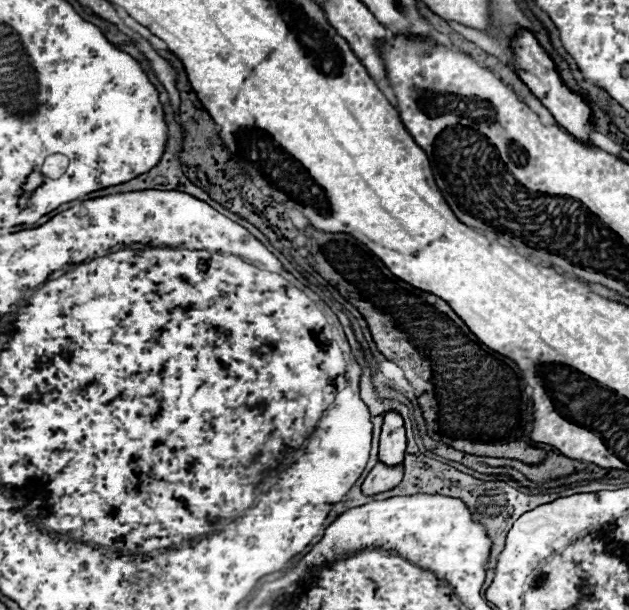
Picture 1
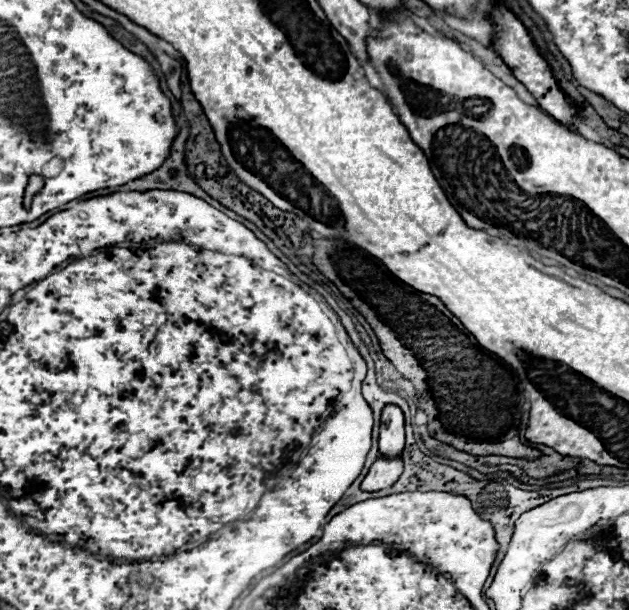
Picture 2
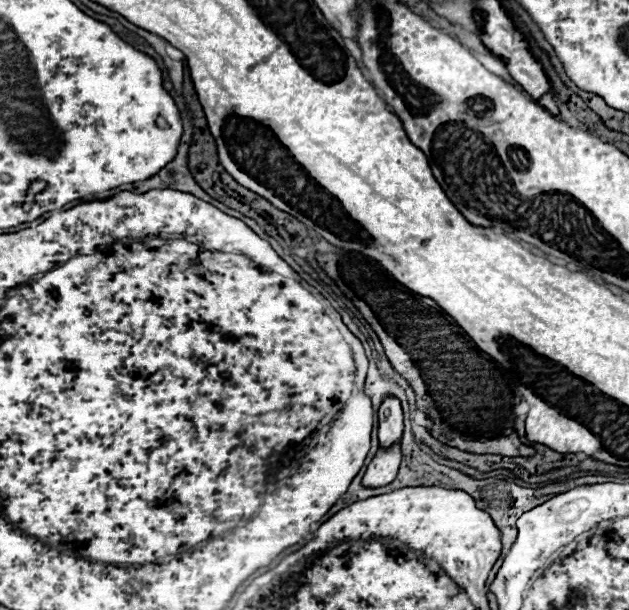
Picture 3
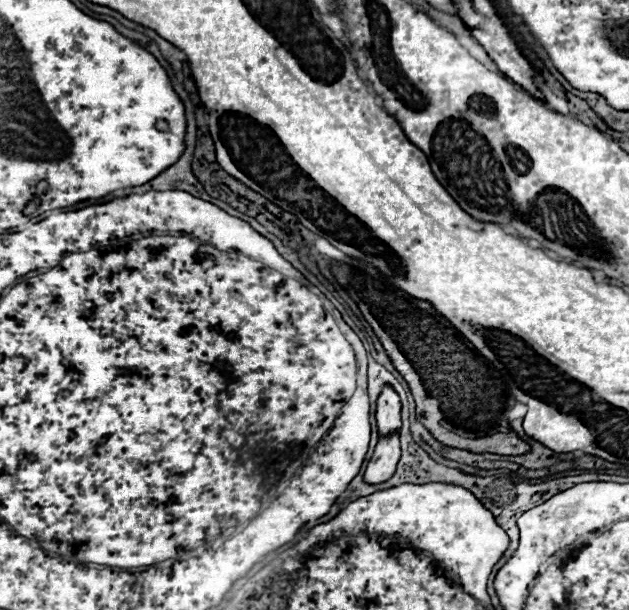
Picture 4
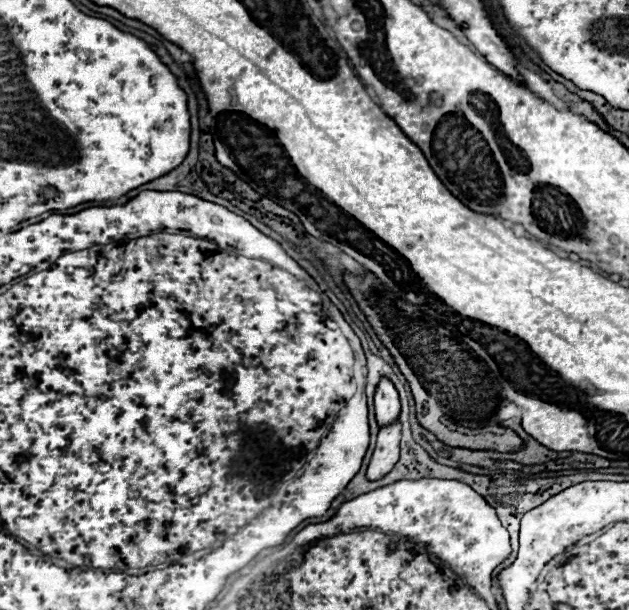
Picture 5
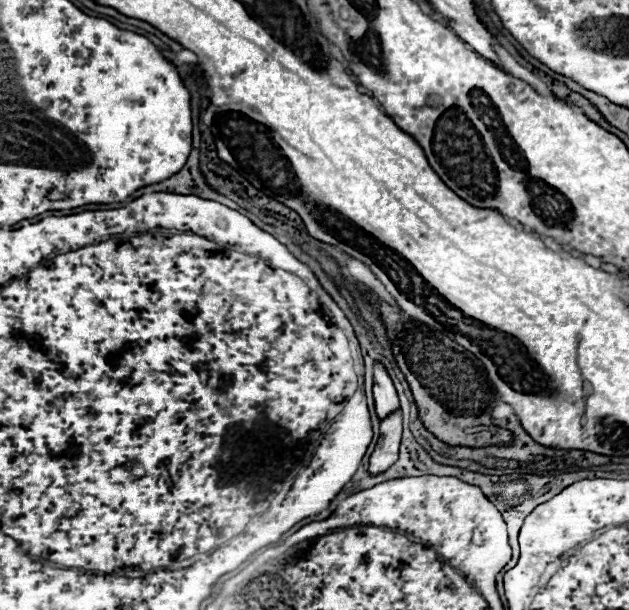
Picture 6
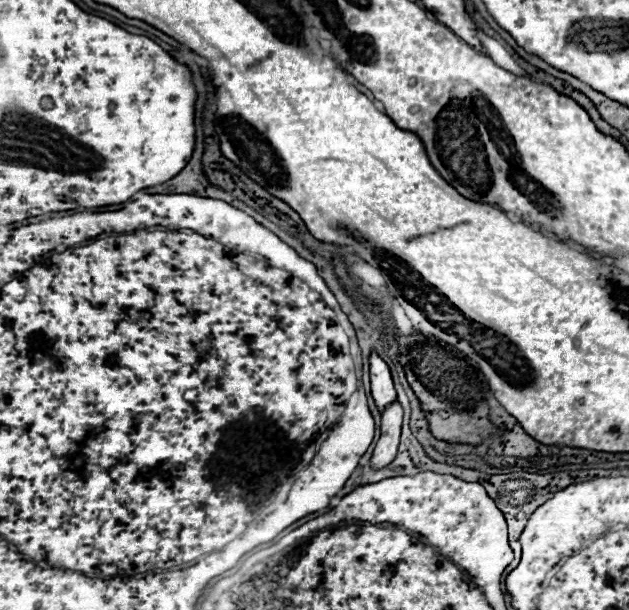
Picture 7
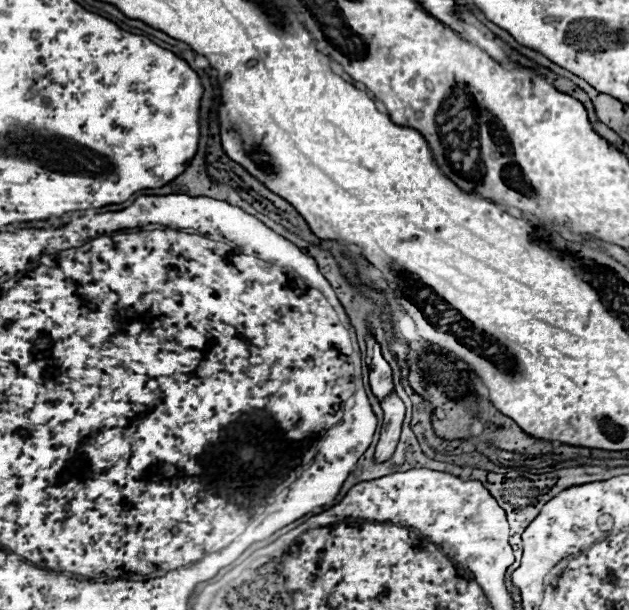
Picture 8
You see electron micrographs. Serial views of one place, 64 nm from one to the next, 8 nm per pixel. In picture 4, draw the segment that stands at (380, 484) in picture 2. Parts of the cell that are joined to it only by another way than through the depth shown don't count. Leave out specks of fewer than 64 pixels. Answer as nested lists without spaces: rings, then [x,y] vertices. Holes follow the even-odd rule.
[[[398,434],[380,438],[374,450],[374,456],[364,472],[364,482],[368,484],[382,484],[392,478],[400,460],[400,438]]]

